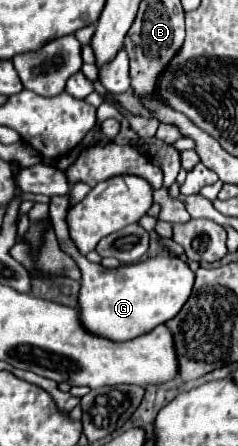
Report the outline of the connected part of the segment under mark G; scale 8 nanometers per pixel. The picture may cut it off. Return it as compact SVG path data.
M70 194L64 196L52 196L50 198L50 220L56 230L56 238L66 254L70 254L82 272L80 280L80 292L78 292L78 312L80 312L80 324L86 332L106 338L112 342L132 340L144 332L150 332L158 324L168 322L180 312L180 306L188 300L188 294L192 292L194 272L188 268L186 262L180 258L170 256L156 256L146 258L136 264L126 264L120 268L104 268L102 264L92 264L86 260L86 256L76 254L72 246L68 248L68 228L64 222L66 210L70 206Z

